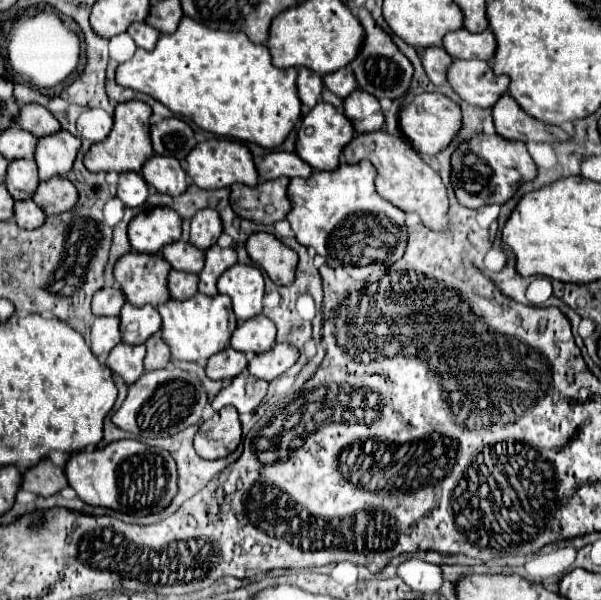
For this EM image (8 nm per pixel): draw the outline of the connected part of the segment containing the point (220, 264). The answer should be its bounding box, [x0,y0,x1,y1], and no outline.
[199,244,237,296]

